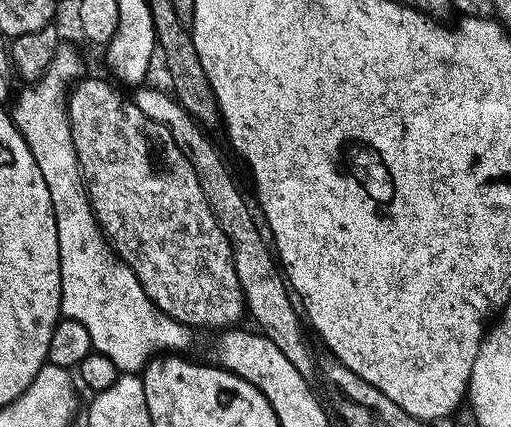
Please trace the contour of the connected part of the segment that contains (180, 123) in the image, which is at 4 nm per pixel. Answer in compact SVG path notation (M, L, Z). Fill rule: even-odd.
M142 86L133 93L132 99L136 106L140 108L152 119L164 126L172 138L175 139L177 146L188 161L196 167L201 186L209 200L211 212L222 228L222 232L230 240L230 244L235 254L235 264L241 270L252 268L251 273L256 277L263 276L263 273L270 272L270 267L276 263L273 251L260 234L260 230L254 220L254 216L239 188L236 186L231 174L224 166L223 162L214 156L216 150L212 146L209 136L198 121L186 113L184 106L175 100L169 91L161 92L158 88Z

